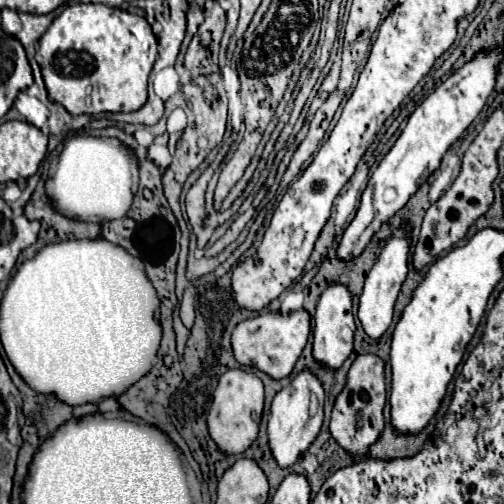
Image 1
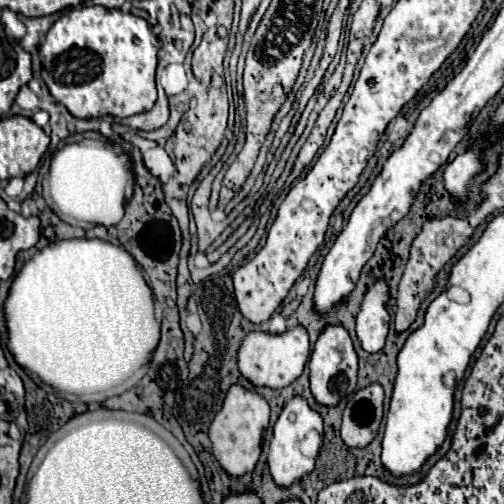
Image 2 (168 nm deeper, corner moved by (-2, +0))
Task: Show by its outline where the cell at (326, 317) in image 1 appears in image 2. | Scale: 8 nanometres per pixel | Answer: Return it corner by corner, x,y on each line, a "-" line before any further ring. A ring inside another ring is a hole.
330,324
320,332
320,336
314,344
308,368
310,368
310,390
320,404
334,406
340,402
340,398
354,392
356,372
358,372
358,356
354,352
352,338
342,324

